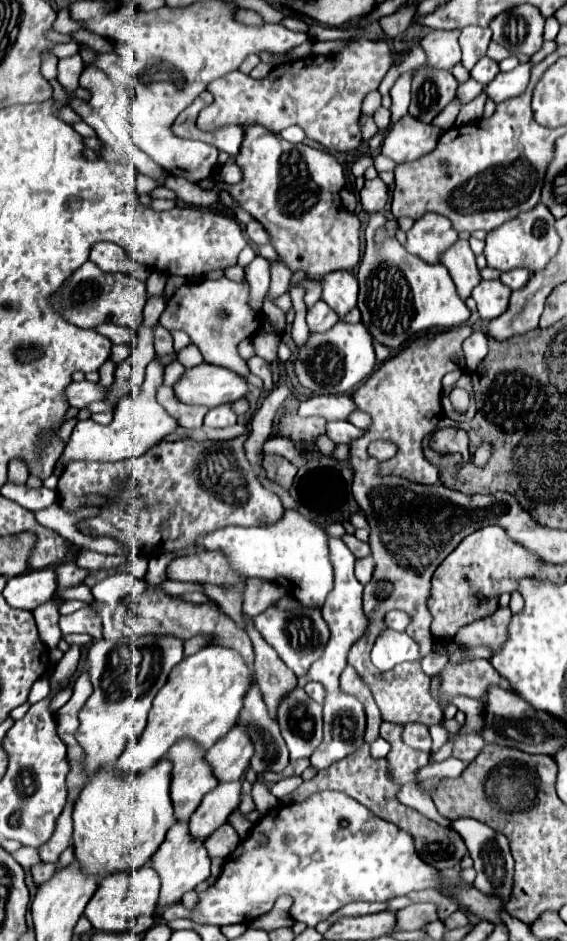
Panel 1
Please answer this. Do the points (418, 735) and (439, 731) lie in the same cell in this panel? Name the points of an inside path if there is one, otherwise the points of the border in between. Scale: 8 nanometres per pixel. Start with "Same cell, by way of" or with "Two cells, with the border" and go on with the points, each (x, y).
Two cells, with the border (430, 728), (431, 737), (433, 741), (431, 750), (432, 753)

